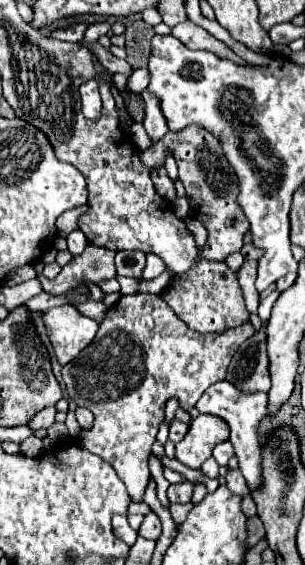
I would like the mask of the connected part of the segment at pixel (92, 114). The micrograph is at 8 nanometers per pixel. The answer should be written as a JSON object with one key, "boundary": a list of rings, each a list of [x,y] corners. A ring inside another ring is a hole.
{"boundary":[[[88,80],[80,86],[80,96],[82,96],[82,110],[84,110],[84,116],[94,120],[100,116],[100,92],[98,92],[98,86],[94,80]]]}

